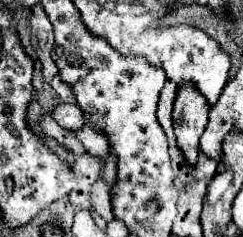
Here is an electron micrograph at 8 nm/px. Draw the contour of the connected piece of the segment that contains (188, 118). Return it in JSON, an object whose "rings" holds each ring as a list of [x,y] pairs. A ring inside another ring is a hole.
{"rings":[[[191,85],[179,89],[179,95],[175,99],[173,107],[175,139],[177,147],[183,151],[187,165],[197,163],[199,137],[207,127],[207,115],[209,115],[209,105],[205,101],[207,99]]]}

